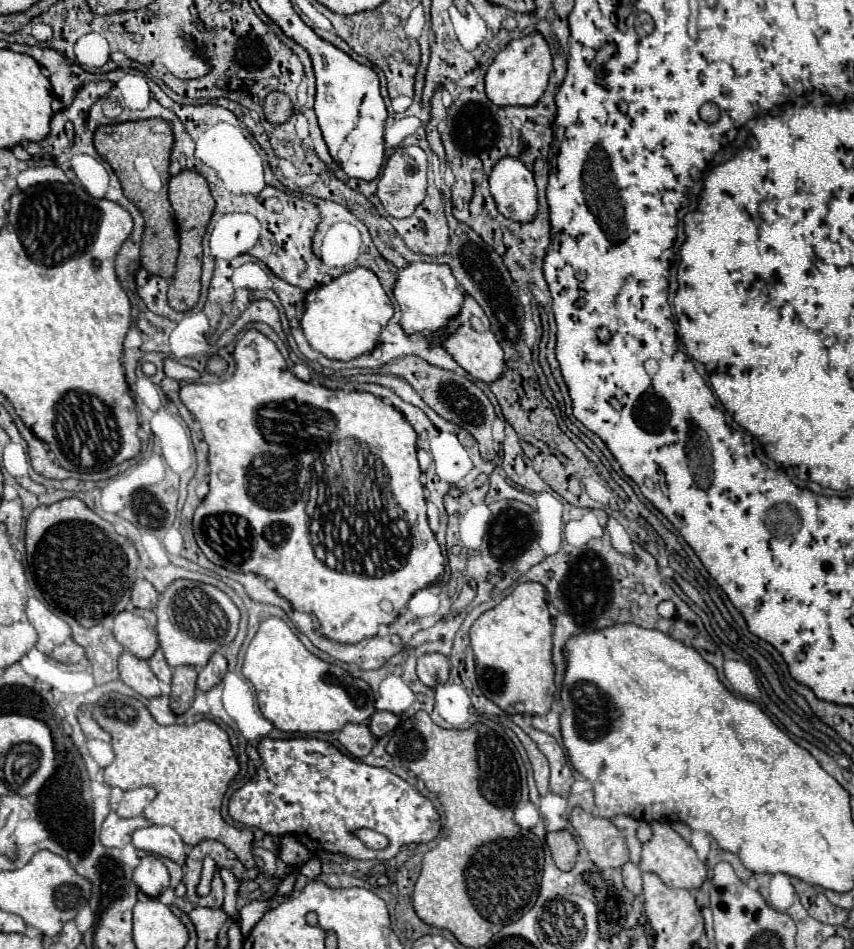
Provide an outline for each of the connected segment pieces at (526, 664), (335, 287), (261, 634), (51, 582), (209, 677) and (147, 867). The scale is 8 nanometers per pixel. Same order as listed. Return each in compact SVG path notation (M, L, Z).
M520 583L496 607L482 613L470 627L476 655L476 677L482 693L506 713L544 715L554 699L552 617L540 583Z
M354 267L352 271L342 273L316 291L314 301L306 305L300 325L314 351L330 359L348 361L374 349L380 331L393 315L392 303L384 293L378 277L370 269Z
M278 617L260 625L246 649L242 673L258 691L262 715L286 733L334 733L346 723L366 723L376 711L374 693L366 681L306 651L296 633Z
M62 499L62 501L54 503L54 505L48 505L48 507L36 507L36 509L30 513L30 517L28 517L28 521L26 521L26 559L28 559L28 569L30 569L32 577L34 577L34 583L36 583L38 591L42 593L44 601L46 601L50 607L54 607L56 611L66 613L66 615L70 615L72 619L76 619L82 627L94 627L94 625L98 625L106 615L118 615L120 611L124 611L124 609L130 605L130 587L132 587L132 583L134 583L134 571L136 571L136 563L138 563L136 547L134 547L126 537L118 535L118 533L114 531L114 527L112 527L108 521L104 521L104 519L98 517L94 511L90 511L80 499Z
M214 653L212 657L210 657L210 661L200 669L200 673L198 673L198 689L202 689L202 691L208 691L208 689L212 689L216 683L220 683L220 679L226 675L226 659L224 659L224 655L222 653Z
M146 855L140 859L140 865L134 869L134 883L148 897L158 897L162 891L168 889L170 883L168 869L160 859Z

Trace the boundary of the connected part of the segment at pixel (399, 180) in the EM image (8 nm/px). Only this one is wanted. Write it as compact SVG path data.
M400 147L400 149L396 149L388 157L388 161L382 169L376 193L378 193L378 199L384 205L388 215L410 217L426 195L426 153L420 147Z

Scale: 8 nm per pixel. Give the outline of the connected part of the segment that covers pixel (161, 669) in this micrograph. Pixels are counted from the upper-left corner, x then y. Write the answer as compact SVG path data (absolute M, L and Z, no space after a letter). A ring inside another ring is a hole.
M158 649L158 651L148 659L148 665L150 665L150 669L154 671L154 675L156 675L160 681L170 683L170 679L172 679L172 667L168 667L168 663L166 663L166 659L164 659L164 655L162 655L162 649Z

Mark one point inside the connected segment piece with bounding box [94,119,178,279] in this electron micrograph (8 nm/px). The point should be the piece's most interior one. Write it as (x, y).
(139, 151)

